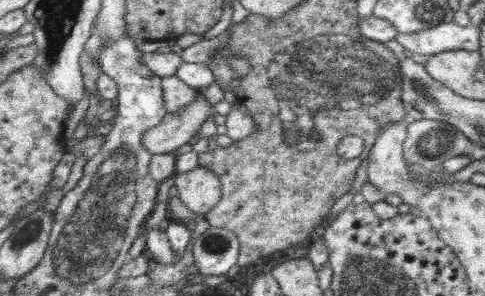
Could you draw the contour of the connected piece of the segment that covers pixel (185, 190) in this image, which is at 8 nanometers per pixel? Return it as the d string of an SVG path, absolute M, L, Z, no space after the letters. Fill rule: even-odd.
M203 167L178 174L174 186L178 190L177 198L195 216L206 215L221 200L223 187L219 182L219 176L216 176L216 174L213 174L210 170L204 169Z

